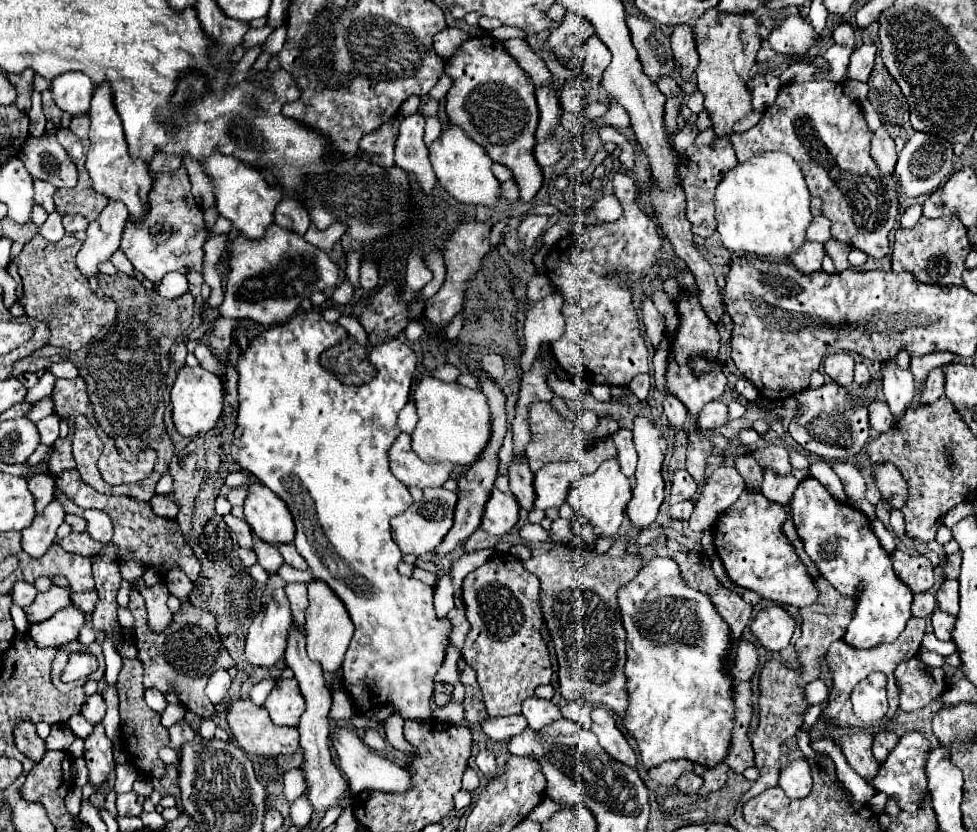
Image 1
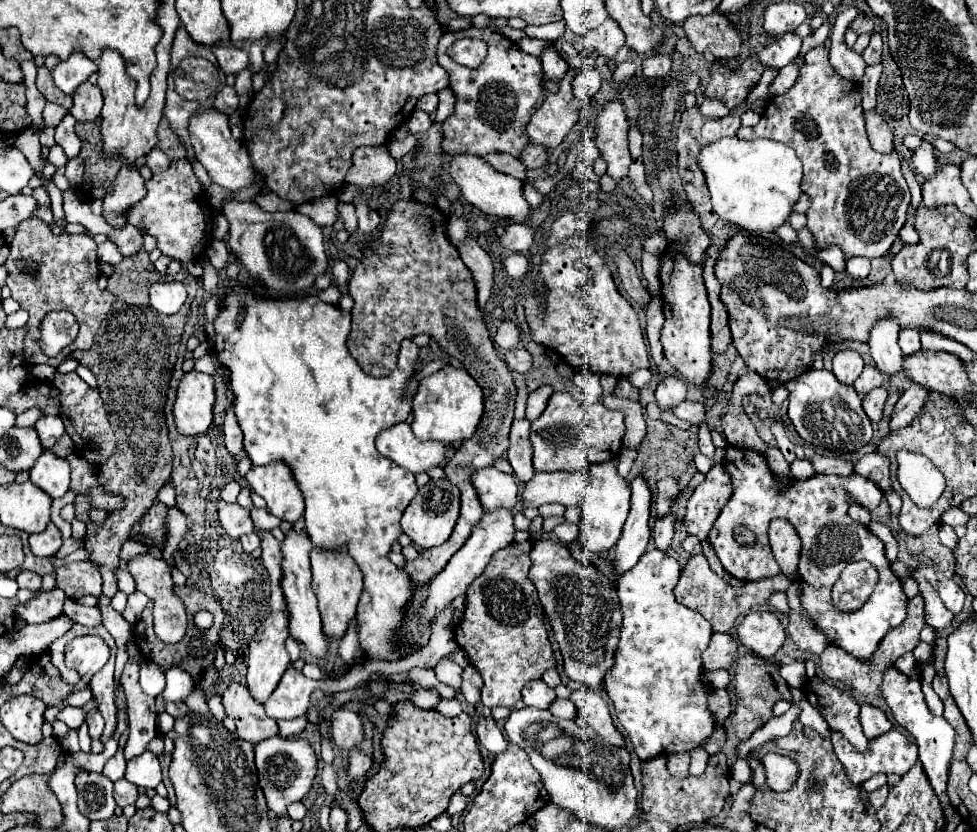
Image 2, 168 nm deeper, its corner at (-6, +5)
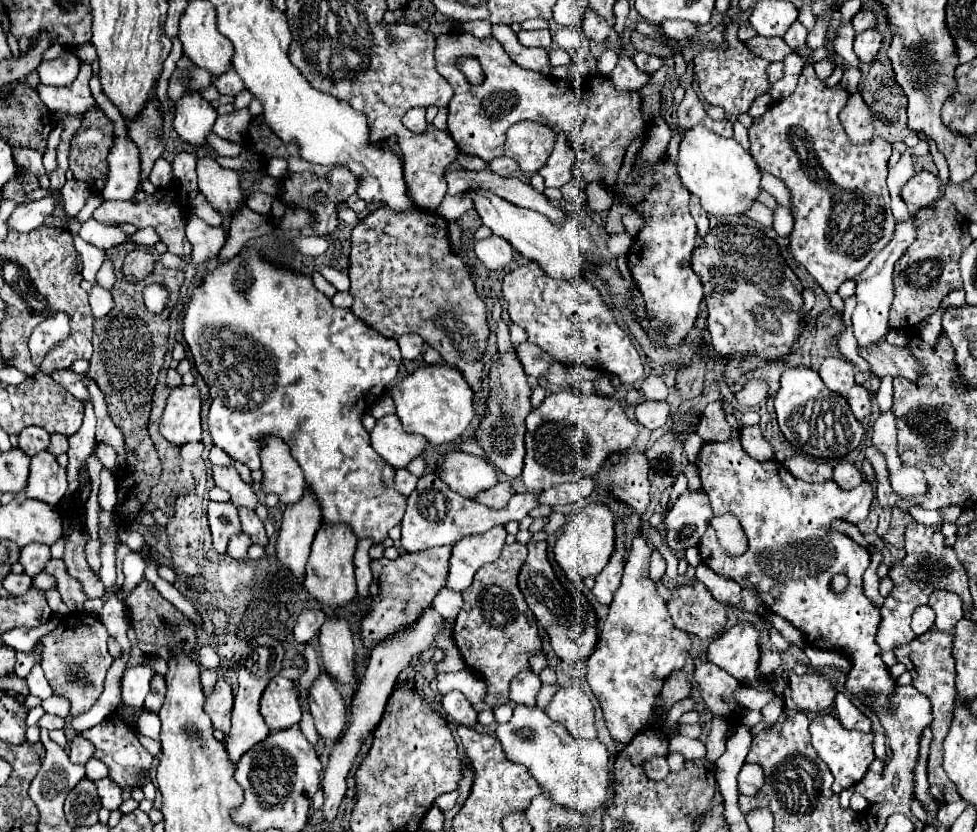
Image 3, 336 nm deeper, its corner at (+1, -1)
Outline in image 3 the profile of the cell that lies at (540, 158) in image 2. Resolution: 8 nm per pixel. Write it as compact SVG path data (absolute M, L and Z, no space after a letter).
M499 157L499 159L489 161L489 169L491 169L493 173L501 175L501 177L507 177L507 175L511 175L513 171L517 171L517 163L515 163L513 159L509 159L509 157Z

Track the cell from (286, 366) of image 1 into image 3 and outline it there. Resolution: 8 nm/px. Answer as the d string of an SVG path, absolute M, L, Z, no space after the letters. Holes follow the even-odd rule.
M247 249L241 251L239 255L235 255L233 259L225 261L225 263L219 263L215 269L209 269L203 275L201 283L195 285L191 301L187 305L187 311L183 315L183 337L185 337L185 343L191 349L191 355L193 355L197 371L201 373L201 377L205 379L205 383L209 385L209 391L211 391L211 399L213 401L211 401L211 409L209 409L209 415L207 415L207 423L209 423L209 431L211 431L215 447L223 449L231 459L241 461L251 471L255 471L255 469L260 469L261 467L257 439L261 435L267 435L267 433L279 435L291 447L293 457L303 467L305 481L309 483L309 489L313 489L313 493L317 495L317 499L321 503L323 521L347 523L357 533L359 539L371 537L371 539L375 539L375 543L381 543L387 537L387 531L391 527L395 527L397 523L401 523L407 499L403 495L399 495L395 491L395 487L393 487L395 469L391 465L387 465L381 457L377 457L377 453L373 451L373 447L369 443L369 433L361 425L361 417L371 407L371 401L379 399L379 395L385 393L387 387L391 387L393 381L395 381L395 377L397 377L397 371L399 371L399 365L401 365L401 351L399 351L399 345L397 345L395 339L379 335L375 329L371 329L359 317L355 317L351 309L339 309L339 307L335 307L331 303L331 299L327 299L319 289L315 289L315 285L313 285L313 281L311 281L309 275L295 273L295 271L291 271L287 267L275 265L275 263L267 261L263 255L259 255L255 251L251 253ZM221 329L227 329L229 333L225 335L225 333L221 333ZM257 345L261 349L257 349ZM267 355L271 355L271 357L267 357Z

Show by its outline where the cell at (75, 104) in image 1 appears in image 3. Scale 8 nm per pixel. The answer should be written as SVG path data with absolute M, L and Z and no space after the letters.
M67 51L59 59L41 61L35 71L39 73L41 83L63 87L63 85L69 85L77 77L77 73L79 73L79 57L75 53L71 53L71 51Z

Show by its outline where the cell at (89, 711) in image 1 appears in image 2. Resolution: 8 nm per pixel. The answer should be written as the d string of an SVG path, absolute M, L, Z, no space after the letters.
M96 707L88 709L86 723L88 723L88 735L90 735L92 739L100 739L102 729L104 729L104 719L102 719L102 715L100 715L100 711L98 711Z

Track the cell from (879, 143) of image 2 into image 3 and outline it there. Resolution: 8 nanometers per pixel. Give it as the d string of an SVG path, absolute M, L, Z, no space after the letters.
M853 93L847 101L847 105L843 107L843 111L839 113L839 121L845 129L845 133L849 135L849 139L857 145L869 141L869 137L875 135L873 131L873 117L871 117L871 111L869 107L865 105L861 93Z

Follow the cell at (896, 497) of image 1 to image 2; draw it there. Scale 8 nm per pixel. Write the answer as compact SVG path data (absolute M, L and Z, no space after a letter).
M872 453L872 455L864 455L858 463L856 463L856 473L874 481L884 493L892 491L892 483L890 483L890 459L882 453Z

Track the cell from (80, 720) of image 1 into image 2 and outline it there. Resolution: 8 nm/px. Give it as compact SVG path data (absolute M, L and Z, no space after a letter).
M64 707L58 713L58 719L64 721L72 729L80 729L84 725L84 709L80 709L80 707Z

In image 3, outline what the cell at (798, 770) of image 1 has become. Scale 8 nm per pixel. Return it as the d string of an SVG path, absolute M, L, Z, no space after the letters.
M745 763L741 767L741 773L739 773L737 781L739 781L739 793L741 795L757 795L761 791L761 787L763 787L761 767Z

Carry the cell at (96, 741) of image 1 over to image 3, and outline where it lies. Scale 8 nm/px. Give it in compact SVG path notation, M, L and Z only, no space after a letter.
M69 613L41 639L45 677L53 689L53 695L69 699L71 715L89 711L103 693L103 679L113 663L113 657L107 651L107 637L109 633L99 617L89 613Z

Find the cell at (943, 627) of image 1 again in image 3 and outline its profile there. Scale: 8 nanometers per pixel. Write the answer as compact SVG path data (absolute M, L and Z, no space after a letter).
M921 605L913 611L911 629L915 635L921 635L921 633L933 629L933 609L929 609L929 605Z

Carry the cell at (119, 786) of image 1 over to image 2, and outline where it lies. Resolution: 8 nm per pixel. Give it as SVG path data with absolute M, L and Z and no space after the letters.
M128 661L122 671L122 685L128 697L128 721L130 721L130 733L128 743L124 747L126 761L134 759L136 755L144 753L148 749L148 743L158 735L156 733L156 705L154 699L144 695L140 683L138 683L138 669L140 661Z

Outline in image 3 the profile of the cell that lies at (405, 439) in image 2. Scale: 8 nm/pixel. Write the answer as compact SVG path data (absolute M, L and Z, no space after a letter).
M385 415L377 419L371 431L371 445L389 465L399 469L421 455L427 441L425 437L405 433L397 415Z

